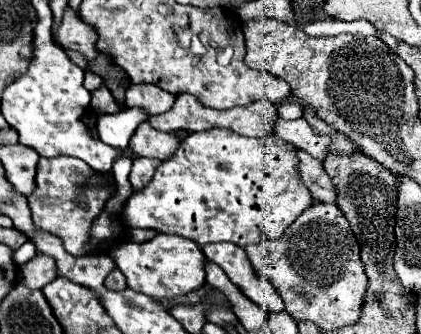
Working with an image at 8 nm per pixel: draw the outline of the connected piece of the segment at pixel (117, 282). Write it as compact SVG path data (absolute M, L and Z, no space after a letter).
M115 267L115 269L107 275L105 285L109 285L109 289L125 289L125 287L127 287L127 285L125 285L125 275Z

